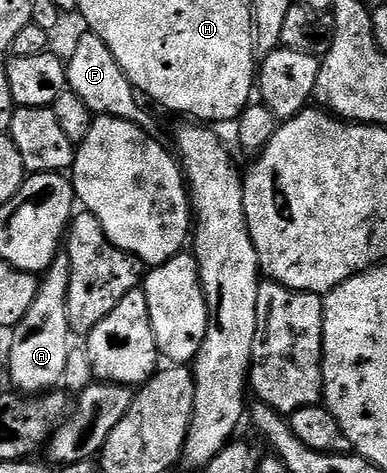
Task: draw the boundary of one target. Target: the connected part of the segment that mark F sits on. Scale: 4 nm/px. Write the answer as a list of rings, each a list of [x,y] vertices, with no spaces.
[[[88,30],[79,38],[75,52],[67,59],[66,65],[68,89],[77,94],[94,115],[121,118],[133,122],[150,136],[156,137],[159,134],[158,122],[143,110],[126,74],[118,66],[105,42],[101,41],[95,32]]]

